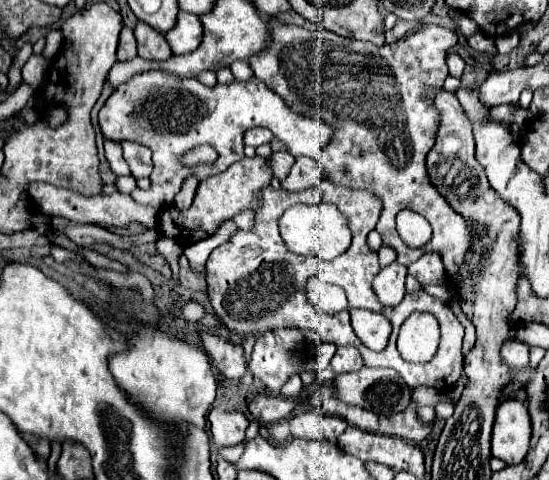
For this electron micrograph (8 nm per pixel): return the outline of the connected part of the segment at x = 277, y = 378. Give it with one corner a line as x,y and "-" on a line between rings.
281,328
281,330
273,330
269,334
261,334
255,342
253,354
251,354
251,362
249,362
249,370
253,376
259,376
261,382
271,390
277,392
283,382
293,376
293,374
301,374
305,370
317,368
317,370
325,370
335,354
337,346
331,342
323,342
319,340
319,336
311,330
295,330
295,328

